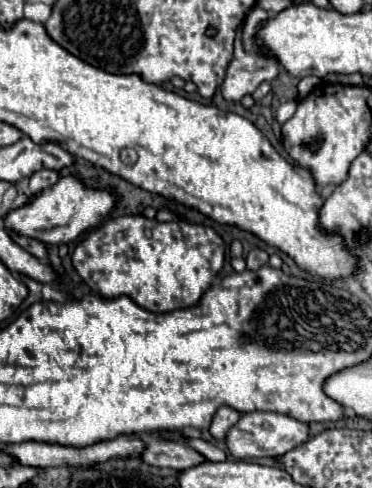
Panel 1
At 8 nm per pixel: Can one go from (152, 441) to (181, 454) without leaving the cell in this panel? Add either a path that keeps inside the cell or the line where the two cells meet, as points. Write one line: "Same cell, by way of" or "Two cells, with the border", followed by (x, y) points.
Same cell, by way of (167, 446)

